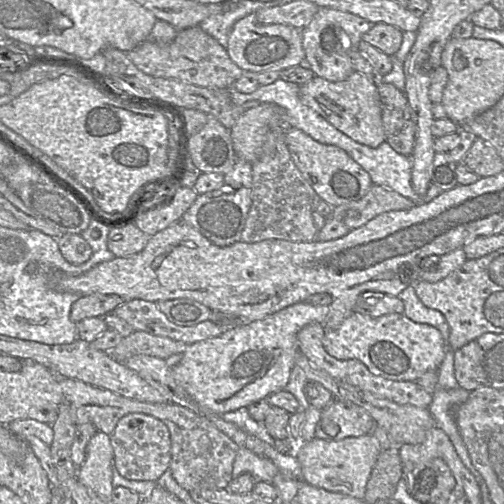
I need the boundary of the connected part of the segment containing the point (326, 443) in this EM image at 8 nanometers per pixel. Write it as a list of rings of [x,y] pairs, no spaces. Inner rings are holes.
[[[367,434],[338,441],[313,438],[297,446],[295,457],[301,466],[301,477],[308,484],[363,499],[371,471],[381,451],[376,438]]]

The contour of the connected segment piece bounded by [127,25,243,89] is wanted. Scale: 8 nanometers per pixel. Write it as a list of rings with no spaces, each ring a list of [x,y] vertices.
[[[199,25],[178,31],[169,44],[159,45],[145,40],[127,54],[133,64],[145,74],[158,78],[177,79],[206,88],[227,89],[243,72],[230,59],[226,48],[205,33]]]

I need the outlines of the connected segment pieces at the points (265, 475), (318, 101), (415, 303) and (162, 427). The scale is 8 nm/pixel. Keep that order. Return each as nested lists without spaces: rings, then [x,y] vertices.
[[[239,448],[233,464],[232,476],[236,478],[241,474],[249,473],[255,482],[271,483],[278,473],[278,468],[267,458],[260,457],[248,449]]]
[[[354,71],[338,82],[314,76],[300,85],[299,94],[305,105],[354,141],[376,148],[386,140],[378,86],[365,75]]]
[[[409,285],[397,295],[404,304],[403,314],[416,323],[424,323],[438,329],[447,343],[449,326],[443,314],[425,306],[416,295],[414,285]]]
[[[143,413],[123,416],[110,435],[110,443],[113,449],[113,467],[128,480],[156,482],[169,469],[170,433],[168,427],[153,416]]]

